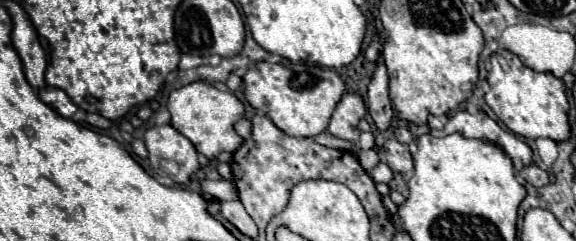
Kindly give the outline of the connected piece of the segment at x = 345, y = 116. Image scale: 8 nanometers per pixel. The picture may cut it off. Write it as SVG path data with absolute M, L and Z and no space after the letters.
M346 93L340 103L336 105L334 113L332 113L332 119L330 119L330 125L328 125L328 133L338 137L338 139L344 139L344 141L350 141L350 143L358 143L360 139L360 131L358 131L358 121L366 115L366 105L362 101L360 95L354 95L354 93Z

